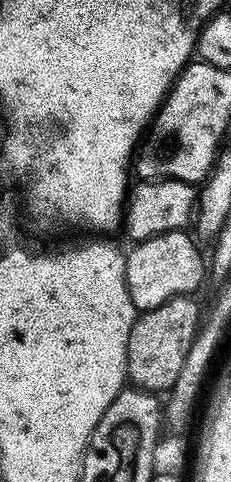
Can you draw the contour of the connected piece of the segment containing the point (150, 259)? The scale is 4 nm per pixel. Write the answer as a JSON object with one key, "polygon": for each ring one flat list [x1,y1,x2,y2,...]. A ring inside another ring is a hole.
{"polygon":[[171,229,154,235,145,241,135,242,132,250,127,250,126,287,130,291,130,303,137,311,162,307,175,297,186,297,195,294,196,288,206,277,206,257,200,254,201,246,191,232,183,229]]}

